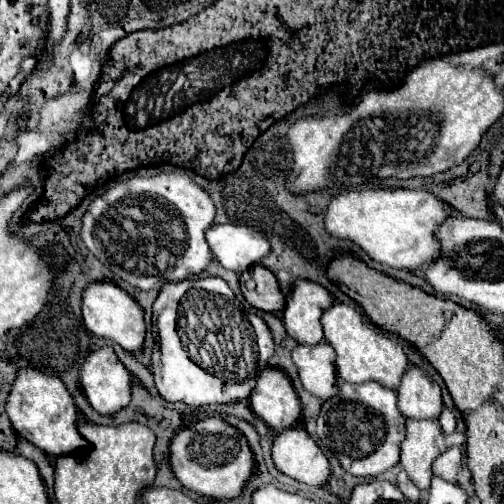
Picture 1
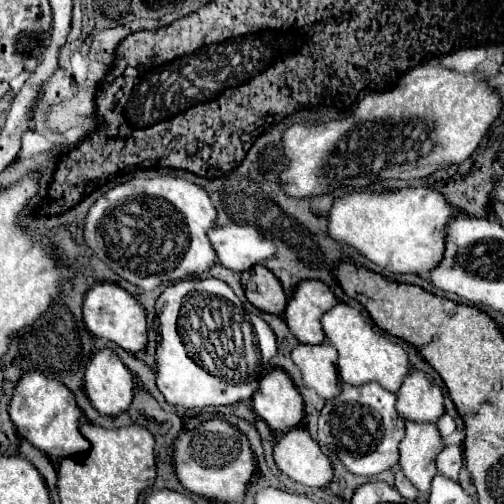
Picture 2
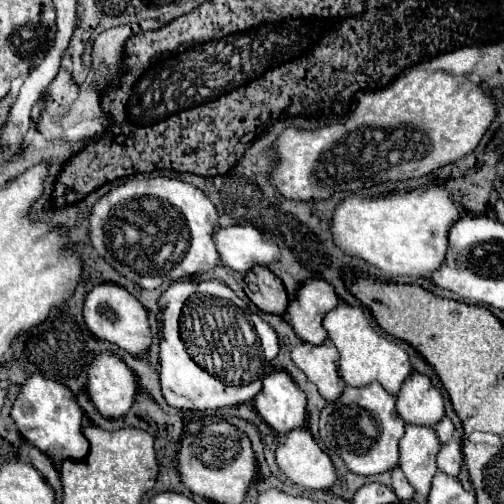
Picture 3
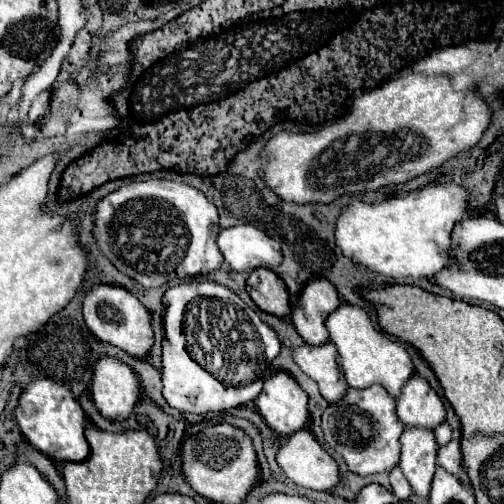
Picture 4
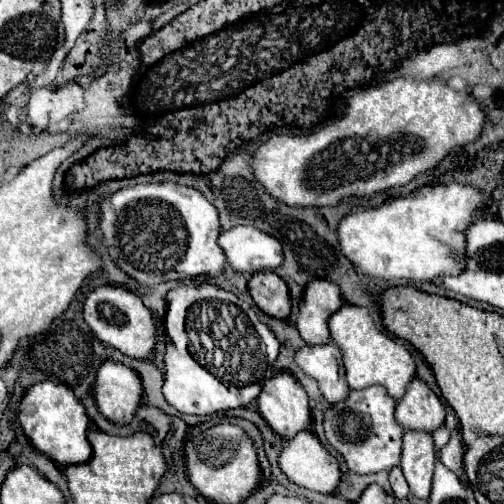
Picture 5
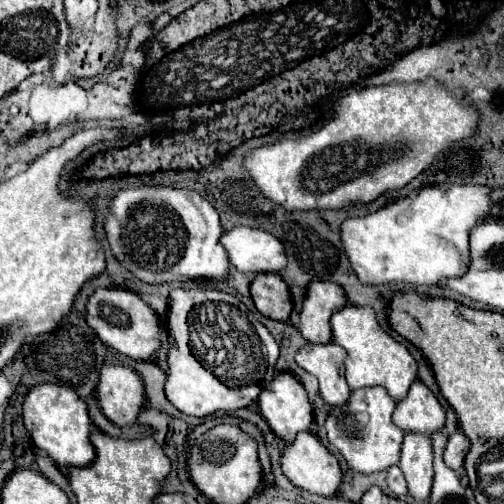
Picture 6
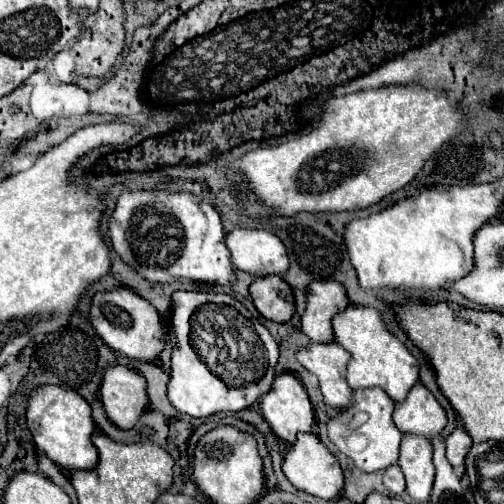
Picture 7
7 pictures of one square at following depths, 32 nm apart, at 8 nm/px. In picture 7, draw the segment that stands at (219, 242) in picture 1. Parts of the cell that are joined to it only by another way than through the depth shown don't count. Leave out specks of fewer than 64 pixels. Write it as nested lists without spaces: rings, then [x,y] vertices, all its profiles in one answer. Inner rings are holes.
[[[236,228],[224,236],[232,264],[248,274],[282,276],[288,270],[288,254],[284,244],[266,230]]]

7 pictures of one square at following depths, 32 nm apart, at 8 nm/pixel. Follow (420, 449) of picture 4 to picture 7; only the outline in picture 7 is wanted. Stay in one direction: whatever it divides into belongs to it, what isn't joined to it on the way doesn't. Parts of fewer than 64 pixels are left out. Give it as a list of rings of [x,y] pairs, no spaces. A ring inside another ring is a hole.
[[[404,434],[400,444],[398,466],[406,478],[406,492],[418,502],[430,500],[432,482],[434,482],[434,464],[432,464],[432,444],[424,436]]]

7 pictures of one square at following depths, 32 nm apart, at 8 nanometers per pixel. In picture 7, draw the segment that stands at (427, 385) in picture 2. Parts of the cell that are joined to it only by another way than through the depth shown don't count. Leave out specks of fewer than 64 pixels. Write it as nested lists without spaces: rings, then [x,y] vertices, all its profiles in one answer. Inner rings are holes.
[[[420,382],[412,386],[404,402],[396,404],[392,418],[402,434],[418,434],[426,438],[440,434],[446,426],[444,408]]]

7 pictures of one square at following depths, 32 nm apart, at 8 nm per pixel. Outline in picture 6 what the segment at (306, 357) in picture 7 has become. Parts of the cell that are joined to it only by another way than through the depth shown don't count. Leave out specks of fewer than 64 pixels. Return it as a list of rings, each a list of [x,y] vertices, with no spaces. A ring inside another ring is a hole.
[[[334,342],[320,344],[320,346],[306,344],[296,354],[296,364],[308,374],[318,378],[320,394],[332,406],[346,402],[350,396],[350,388],[342,374],[344,358],[346,358],[344,348],[340,348]]]

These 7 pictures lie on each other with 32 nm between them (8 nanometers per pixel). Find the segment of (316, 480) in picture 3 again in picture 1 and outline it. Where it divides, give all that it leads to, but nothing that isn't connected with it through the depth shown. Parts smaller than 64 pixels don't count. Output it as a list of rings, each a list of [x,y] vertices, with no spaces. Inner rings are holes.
[[[302,426],[286,428],[276,436],[272,460],[282,474],[310,486],[322,486],[330,476],[328,458]]]

